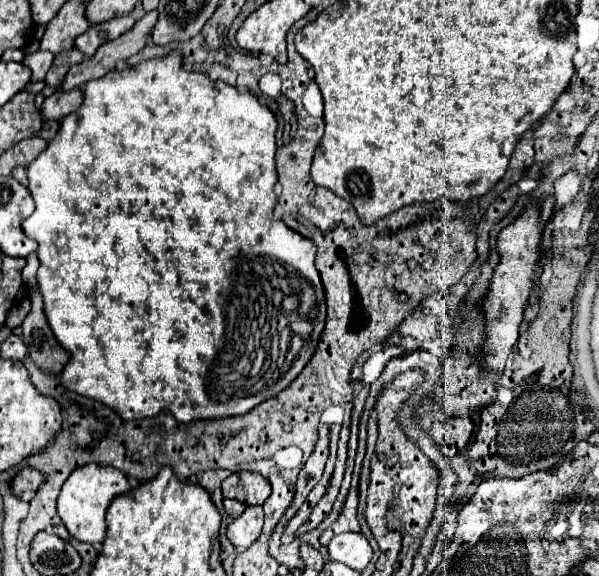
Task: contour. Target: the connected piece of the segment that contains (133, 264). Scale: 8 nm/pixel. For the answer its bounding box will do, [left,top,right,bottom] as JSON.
[22,53,326,423]

